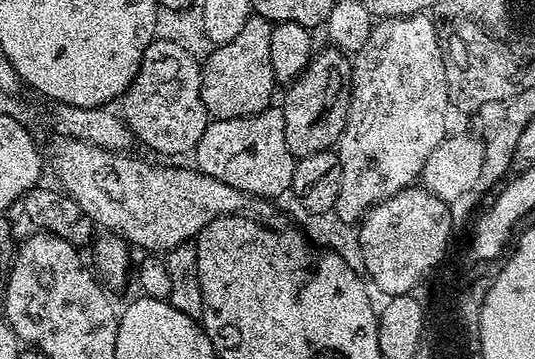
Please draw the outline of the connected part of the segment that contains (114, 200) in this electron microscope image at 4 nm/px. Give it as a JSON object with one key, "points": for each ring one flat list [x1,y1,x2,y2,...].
{"points":[[61,138,48,152,48,168,54,171,61,191,71,196,99,229,117,233,135,249,169,254,176,246,193,241,208,222,221,216,247,216,269,221,274,208,269,199,249,196,224,182,190,168,165,168,141,160,129,151,110,151,73,138]]}

